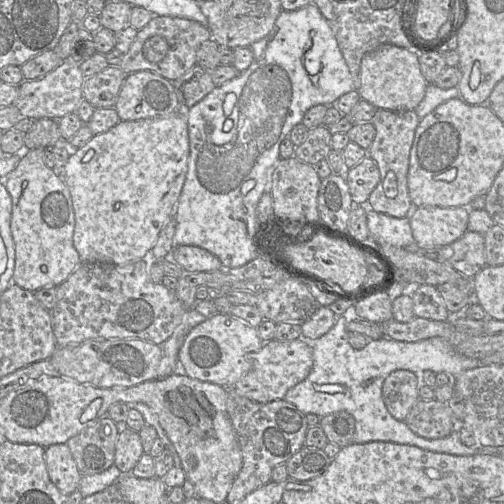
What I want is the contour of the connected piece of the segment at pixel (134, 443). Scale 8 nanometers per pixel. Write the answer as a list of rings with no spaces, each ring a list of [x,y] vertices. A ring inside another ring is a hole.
[[[122,426],[117,438],[114,457],[114,464],[117,468],[123,475],[131,474],[143,453],[139,433]]]

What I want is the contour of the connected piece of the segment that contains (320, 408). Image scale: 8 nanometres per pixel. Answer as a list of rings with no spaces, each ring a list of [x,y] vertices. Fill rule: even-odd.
[[[348,315],[338,316],[334,326],[323,336],[311,342],[313,349],[313,367],[308,377],[289,389],[284,397],[286,401],[295,405],[304,414],[316,414],[324,417],[328,414],[345,411],[351,414],[355,419],[355,434],[353,442],[362,444],[372,441],[393,442],[397,444],[413,445],[423,450],[447,453],[451,455],[475,455],[489,454],[482,451],[477,446],[466,446],[460,438],[457,429],[445,438],[426,439],[415,434],[404,421],[395,419],[388,411],[383,398],[382,386],[387,376],[395,370],[409,370],[416,374],[420,374],[426,370],[433,372],[448,372],[454,376],[462,372],[480,367],[480,359],[472,359],[459,354],[455,349],[455,340],[441,337],[432,337],[417,342],[397,341],[387,337],[377,340],[369,340],[367,345],[362,349],[354,349],[349,343],[350,333],[347,331],[346,325]]]

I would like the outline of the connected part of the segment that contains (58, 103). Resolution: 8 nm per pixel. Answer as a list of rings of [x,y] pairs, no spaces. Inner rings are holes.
[[[67,59],[41,78],[23,80],[18,85],[18,96],[13,105],[18,108],[23,117],[36,120],[41,118],[59,120],[69,113],[75,113],[84,99],[82,85],[86,79],[79,64]]]

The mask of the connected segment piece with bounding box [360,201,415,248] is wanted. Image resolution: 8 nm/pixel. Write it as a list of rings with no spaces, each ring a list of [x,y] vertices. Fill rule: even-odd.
[[[369,202],[363,204],[367,212],[370,239],[379,246],[406,247],[415,243],[409,217],[396,218],[376,212]]]

